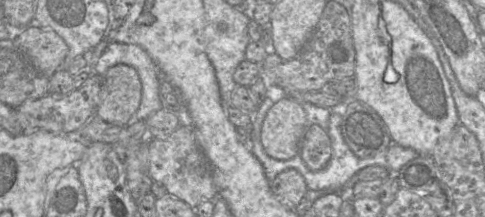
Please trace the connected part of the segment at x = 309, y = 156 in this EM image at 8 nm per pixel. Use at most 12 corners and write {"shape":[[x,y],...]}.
{"shape":[[309,125],[299,154],[313,171],[332,156],[327,130]]}

